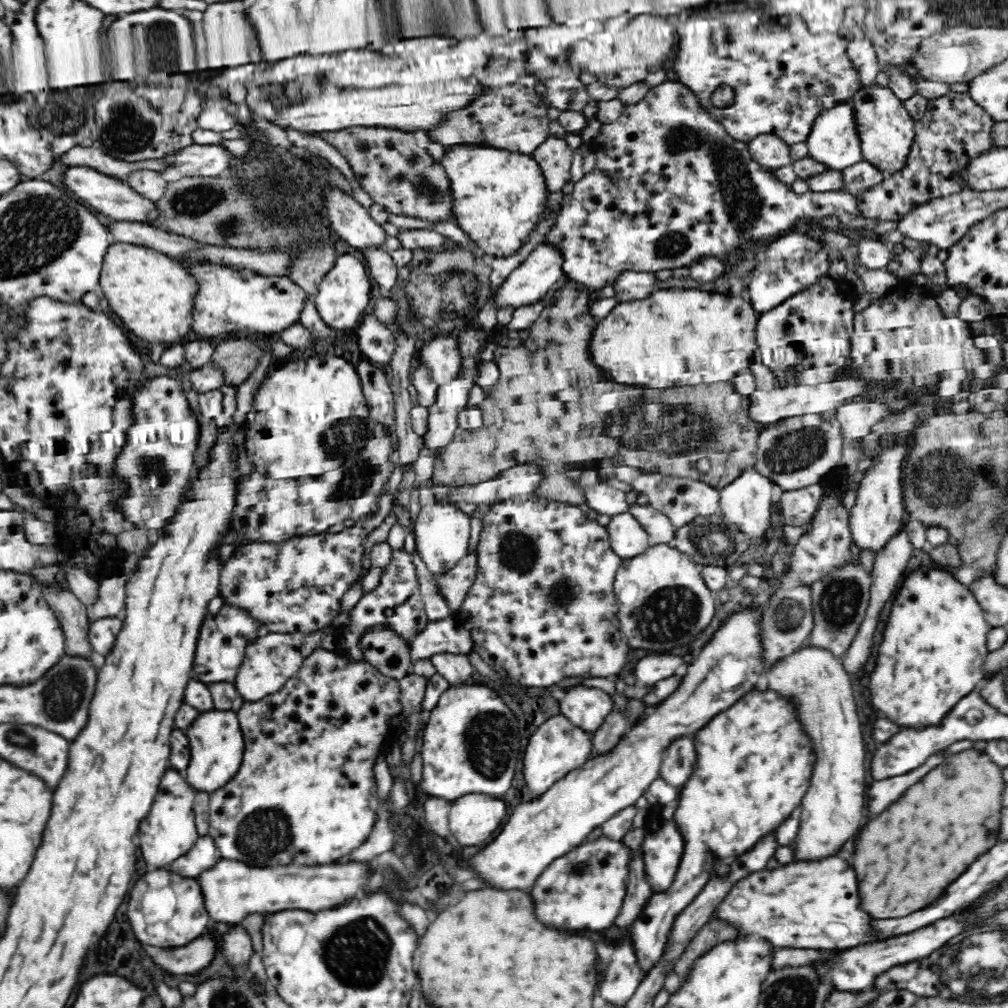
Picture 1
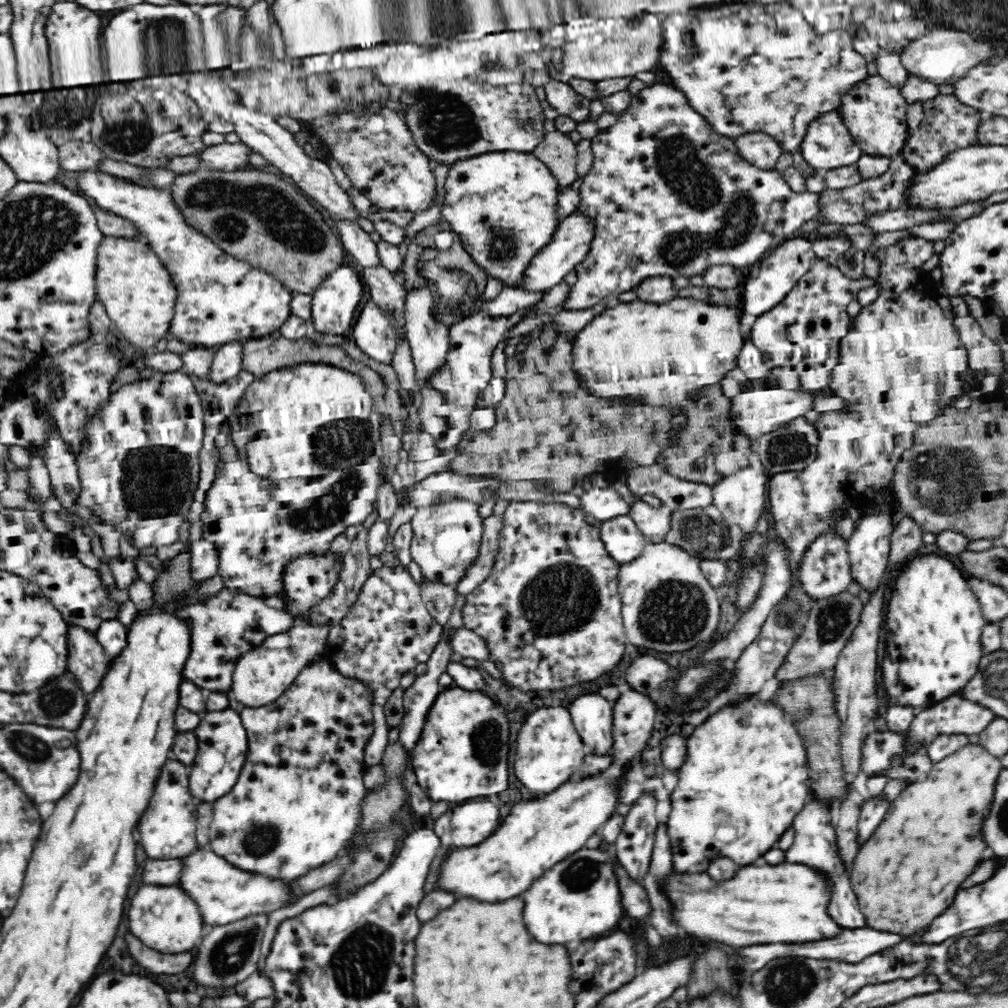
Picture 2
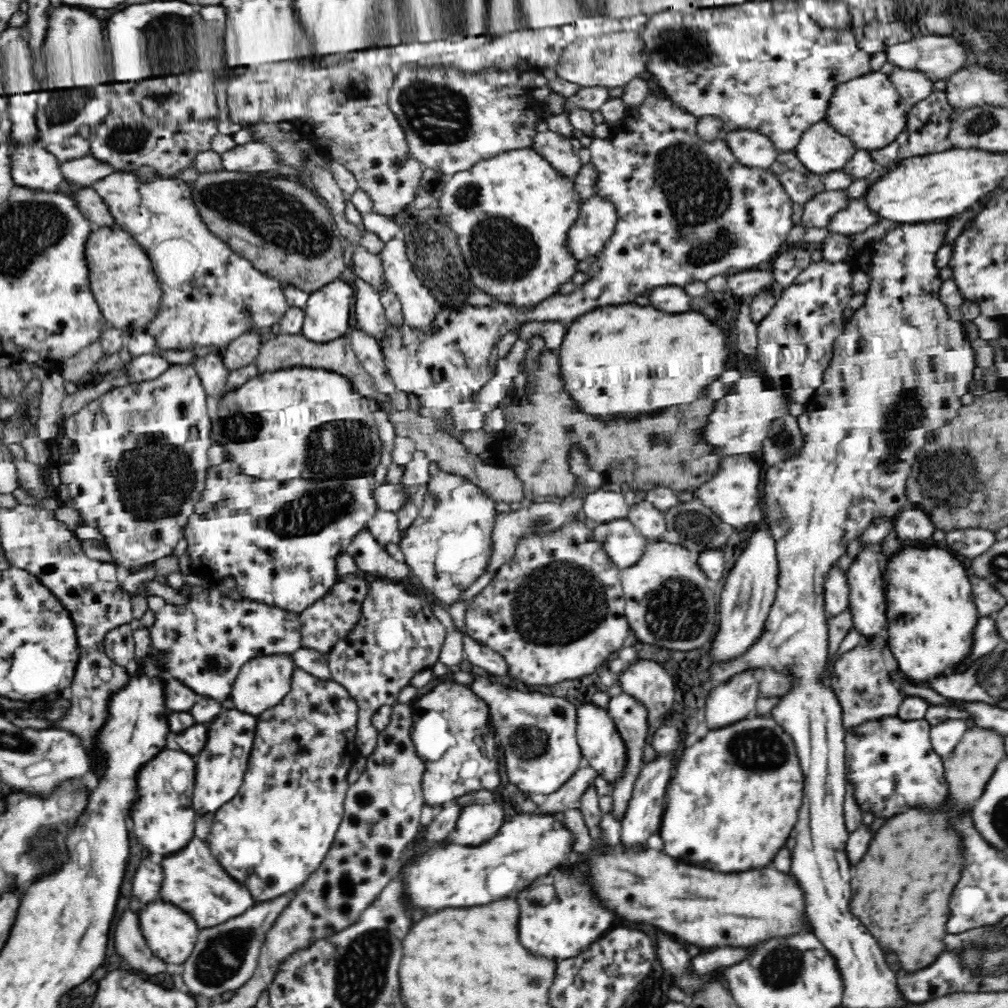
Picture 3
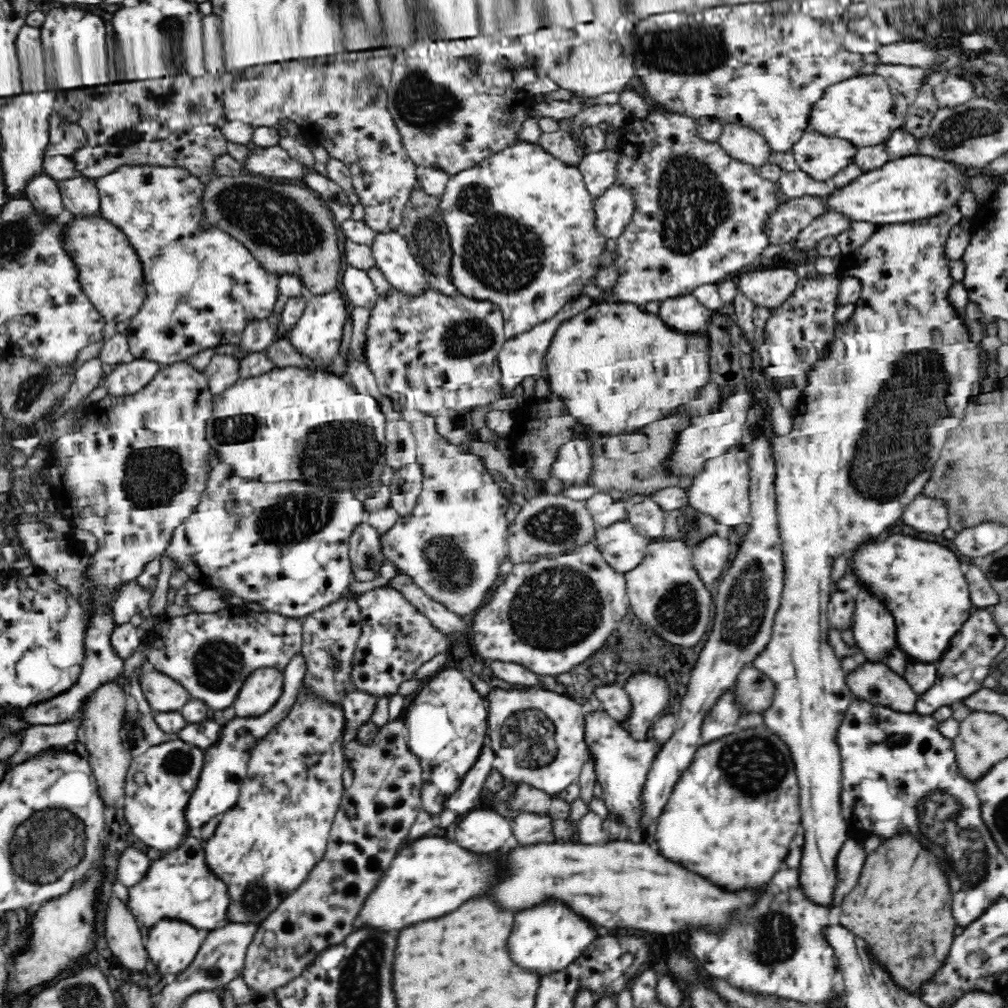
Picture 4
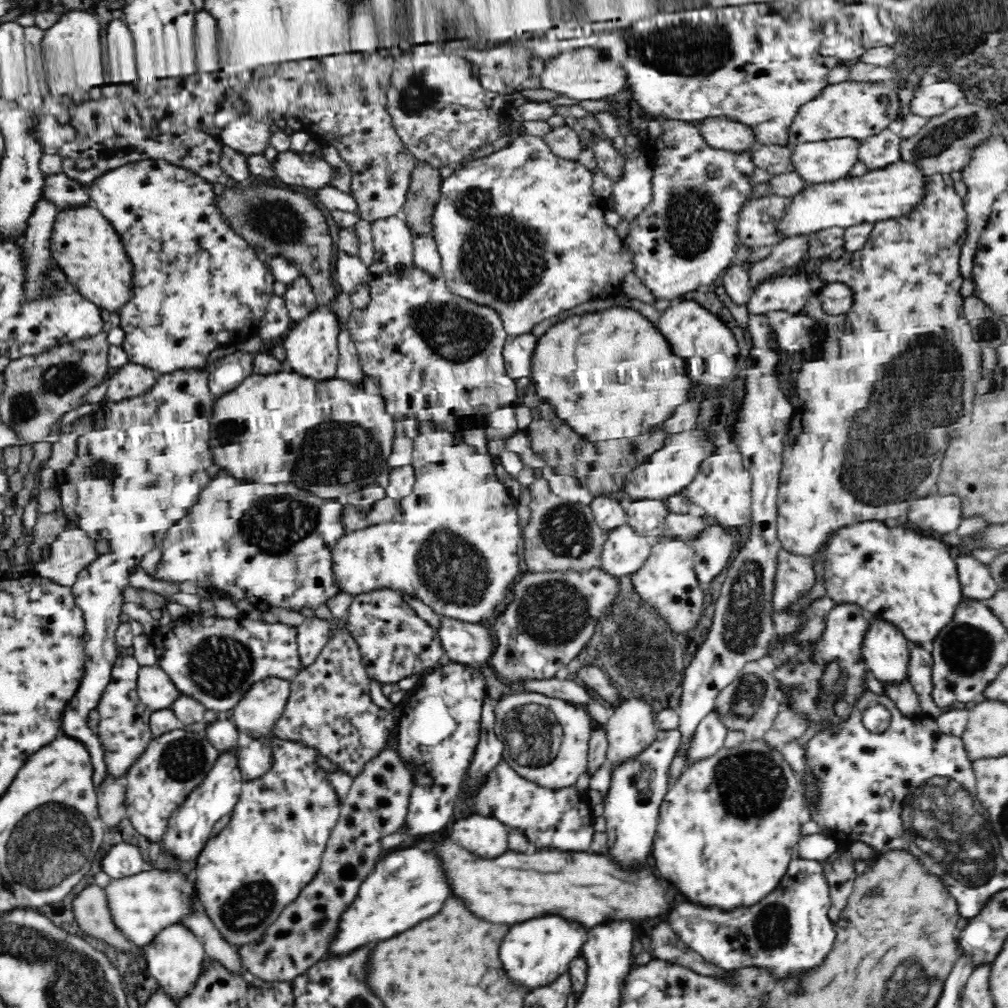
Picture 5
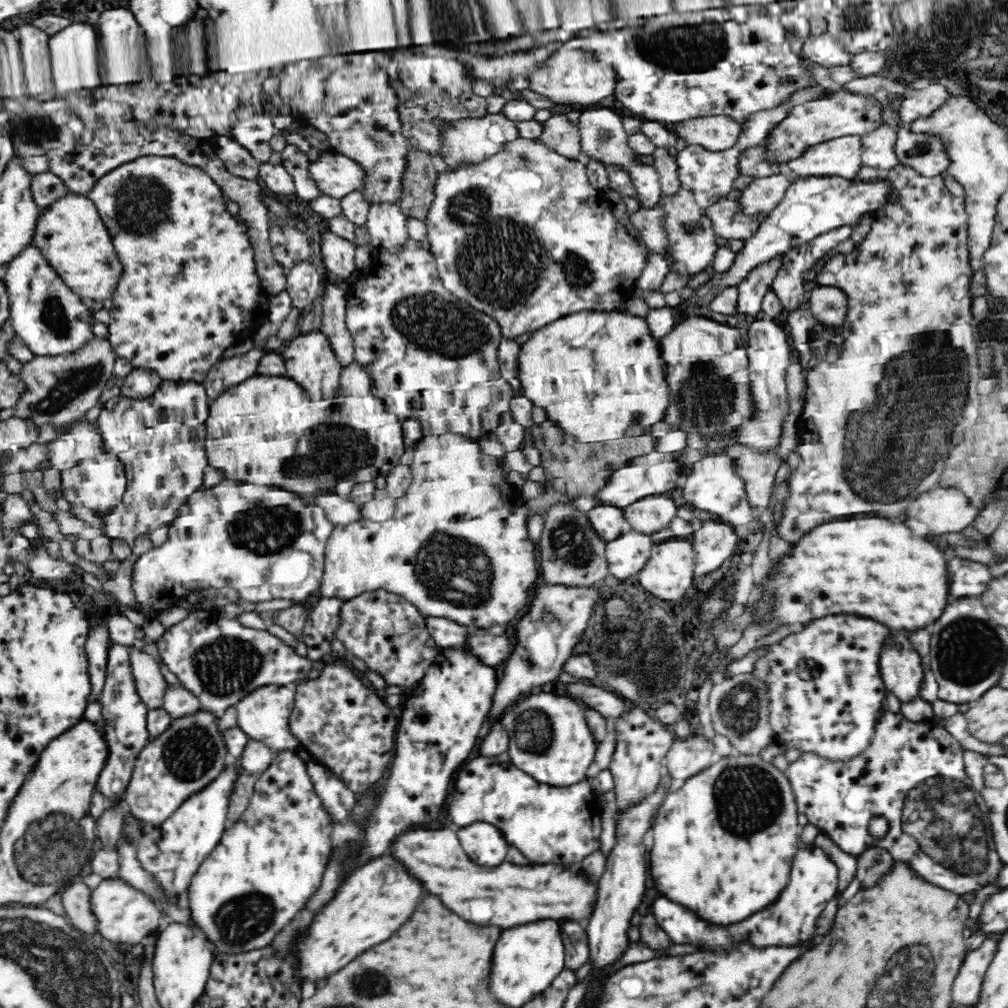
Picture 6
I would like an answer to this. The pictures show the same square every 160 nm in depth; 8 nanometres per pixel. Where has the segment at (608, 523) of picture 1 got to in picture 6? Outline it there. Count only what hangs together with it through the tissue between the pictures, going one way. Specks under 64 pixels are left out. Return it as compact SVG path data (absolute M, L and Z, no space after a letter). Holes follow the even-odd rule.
M631 530L606 543L610 578L626 578L640 572L650 558L654 546L650 538L650 535Z

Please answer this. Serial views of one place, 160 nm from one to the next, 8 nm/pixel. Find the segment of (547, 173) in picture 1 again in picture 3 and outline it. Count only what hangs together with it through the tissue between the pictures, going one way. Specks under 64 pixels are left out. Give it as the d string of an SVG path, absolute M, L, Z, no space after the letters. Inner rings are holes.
M537 132L533 138L533 147L546 160L553 164L558 172L574 179L580 170L580 157L572 149L571 137L554 132Z

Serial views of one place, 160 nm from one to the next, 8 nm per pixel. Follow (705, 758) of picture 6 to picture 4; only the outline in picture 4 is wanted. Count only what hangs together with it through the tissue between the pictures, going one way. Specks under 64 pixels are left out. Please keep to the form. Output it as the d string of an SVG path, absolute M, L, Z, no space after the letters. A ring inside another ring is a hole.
M731 690L721 696L721 700L709 711L701 726L701 738L704 745L721 740L733 734L737 729L740 711L734 705Z

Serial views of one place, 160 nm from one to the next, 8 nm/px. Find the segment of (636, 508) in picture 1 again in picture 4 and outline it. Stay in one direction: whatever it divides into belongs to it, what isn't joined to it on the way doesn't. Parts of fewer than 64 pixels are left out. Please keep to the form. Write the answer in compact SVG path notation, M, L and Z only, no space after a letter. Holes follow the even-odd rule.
M651 498L644 499L637 504L627 504L626 520L634 525L634 528L647 539L660 540L663 536L663 522L665 510L656 504Z

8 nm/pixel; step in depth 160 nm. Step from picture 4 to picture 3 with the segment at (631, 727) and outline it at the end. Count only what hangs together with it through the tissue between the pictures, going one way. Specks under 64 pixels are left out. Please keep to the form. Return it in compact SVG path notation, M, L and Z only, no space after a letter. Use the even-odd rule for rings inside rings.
M638 662L629 666L616 676L616 682L625 694L646 708L648 725L664 716L674 702L672 676L656 662Z

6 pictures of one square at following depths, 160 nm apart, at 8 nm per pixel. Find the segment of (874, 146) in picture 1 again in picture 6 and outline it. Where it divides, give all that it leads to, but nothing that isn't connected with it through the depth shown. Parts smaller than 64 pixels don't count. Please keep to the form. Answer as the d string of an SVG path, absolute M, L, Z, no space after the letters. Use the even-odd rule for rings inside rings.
M841 87L820 100L794 106L788 116L770 130L766 144L762 144L763 159L769 164L786 164L802 156L808 147L827 140L846 135L866 135L882 125L880 106L882 104L876 102L876 96L864 98L858 93L852 94Z

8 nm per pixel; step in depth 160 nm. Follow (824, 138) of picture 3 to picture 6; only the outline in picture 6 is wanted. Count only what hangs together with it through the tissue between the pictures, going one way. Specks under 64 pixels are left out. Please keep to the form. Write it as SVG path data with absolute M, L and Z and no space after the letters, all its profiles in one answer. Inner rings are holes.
M846 135L827 140L808 147L796 160L790 160L788 166L800 177L838 176L848 180L858 180L862 164L862 136Z

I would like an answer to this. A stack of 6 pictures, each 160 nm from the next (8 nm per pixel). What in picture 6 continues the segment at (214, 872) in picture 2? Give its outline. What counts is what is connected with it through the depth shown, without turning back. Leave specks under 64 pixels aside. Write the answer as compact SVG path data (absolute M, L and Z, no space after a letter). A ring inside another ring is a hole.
M115 878L104 879L90 891L89 905L95 920L95 933L115 943L142 943L149 932L160 924L162 918L162 908L158 907L158 903L154 903L143 891L134 890Z

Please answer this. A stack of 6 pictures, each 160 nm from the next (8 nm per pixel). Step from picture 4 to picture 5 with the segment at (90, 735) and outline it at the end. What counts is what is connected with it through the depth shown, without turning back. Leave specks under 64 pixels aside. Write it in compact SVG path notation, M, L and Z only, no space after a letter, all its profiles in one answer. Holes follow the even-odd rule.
M110 776L104 778L97 790L98 813L106 828L116 828L127 819L125 787L123 781Z

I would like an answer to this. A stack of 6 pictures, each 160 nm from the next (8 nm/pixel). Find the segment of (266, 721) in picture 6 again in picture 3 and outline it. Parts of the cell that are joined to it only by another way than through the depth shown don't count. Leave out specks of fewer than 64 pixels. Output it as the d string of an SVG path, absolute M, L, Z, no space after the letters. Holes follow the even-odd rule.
M262 656L251 660L244 667L234 684L234 692L230 696L236 710L251 716L260 716L274 706L282 703L285 696L291 690L291 678L293 676L294 660L292 656Z

